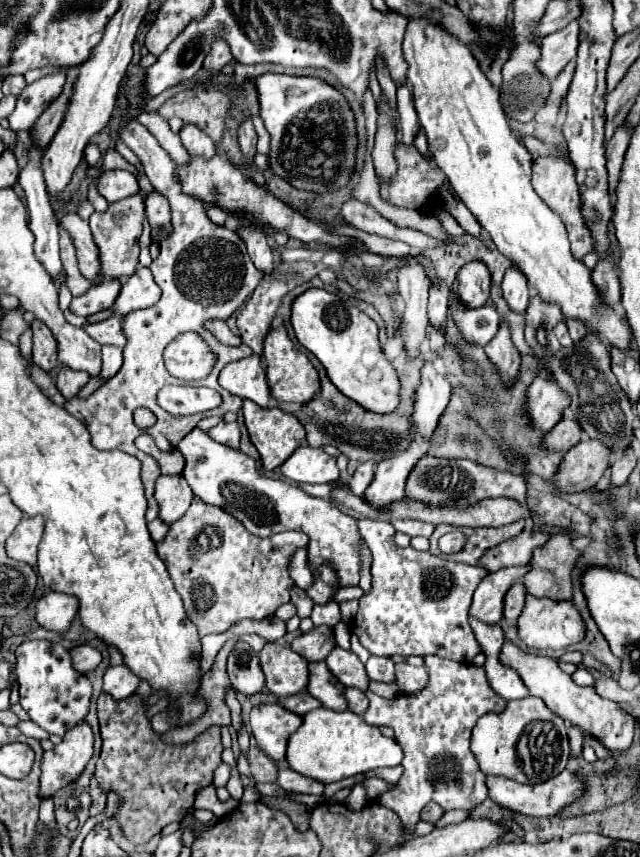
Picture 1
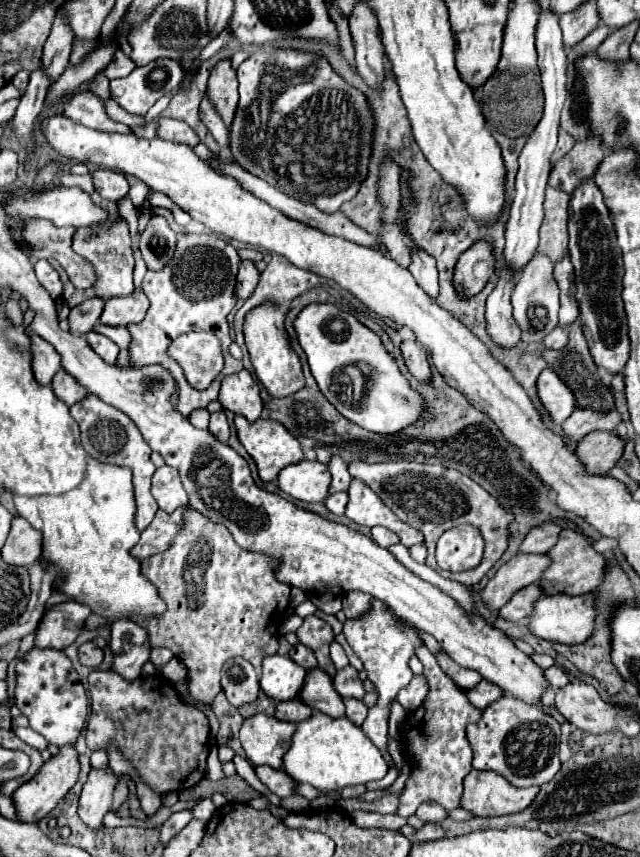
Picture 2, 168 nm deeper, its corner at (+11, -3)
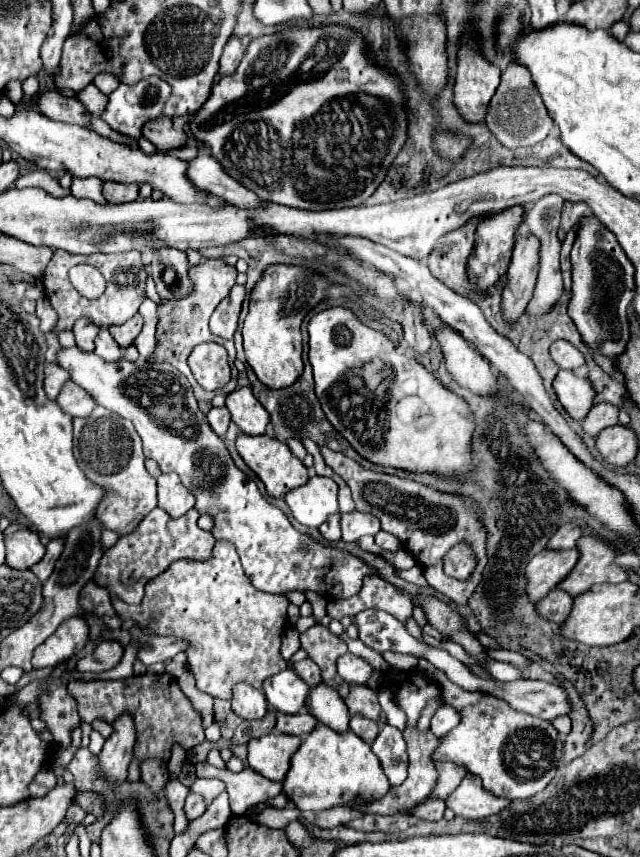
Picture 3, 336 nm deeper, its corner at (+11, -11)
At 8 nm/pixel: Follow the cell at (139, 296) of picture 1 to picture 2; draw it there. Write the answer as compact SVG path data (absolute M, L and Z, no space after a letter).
M136 289L128 297L112 297L106 301L104 313L100 315L100 323L104 325L130 325L140 323L148 311L148 297Z

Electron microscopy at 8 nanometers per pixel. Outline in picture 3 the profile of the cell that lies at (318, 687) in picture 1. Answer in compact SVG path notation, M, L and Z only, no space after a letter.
M320 683L310 689L306 699L306 709L326 727L334 731L348 731L348 721L350 721L348 707L334 689L328 689L328 685Z

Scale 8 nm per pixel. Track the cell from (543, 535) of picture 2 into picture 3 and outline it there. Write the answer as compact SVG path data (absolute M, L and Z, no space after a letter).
M566 523L550 537L546 547L548 549L572 549L576 539L580 539L580 535L582 535L582 531L576 523Z

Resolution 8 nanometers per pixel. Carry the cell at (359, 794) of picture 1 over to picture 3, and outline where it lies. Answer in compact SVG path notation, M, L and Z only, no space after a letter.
M380 731L376 741L372 743L372 751L382 763L390 785L400 785L406 779L408 755L406 755L406 741L402 739L400 731Z

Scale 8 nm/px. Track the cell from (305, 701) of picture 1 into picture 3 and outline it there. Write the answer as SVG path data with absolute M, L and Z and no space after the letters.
M302 709L302 711L294 713L294 715L282 715L282 713L278 713L276 731L304 737L304 735L308 735L316 727L316 723L318 721L306 709Z

